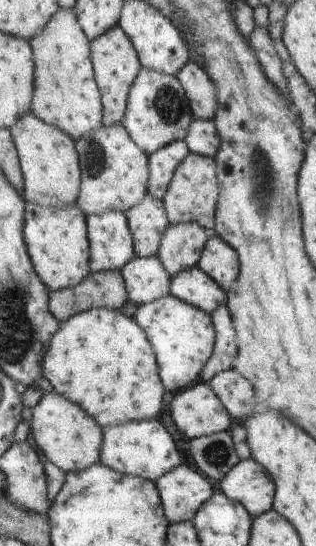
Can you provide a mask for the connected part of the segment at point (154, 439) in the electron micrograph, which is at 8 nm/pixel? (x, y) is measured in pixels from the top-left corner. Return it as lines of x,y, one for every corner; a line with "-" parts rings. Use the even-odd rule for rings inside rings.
160,419
131,421
126,425
103,428
100,462
122,475
143,477
153,482
183,463
172,436

